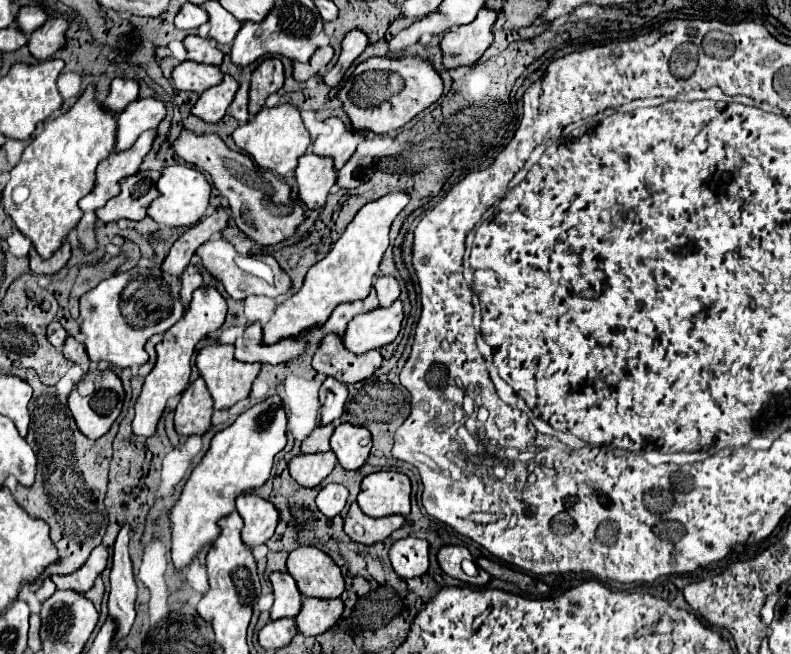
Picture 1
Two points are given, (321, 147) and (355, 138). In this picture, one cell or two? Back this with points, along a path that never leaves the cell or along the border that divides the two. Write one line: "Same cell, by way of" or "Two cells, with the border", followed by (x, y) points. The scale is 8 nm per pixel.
Same cell, by way of (338, 146)

